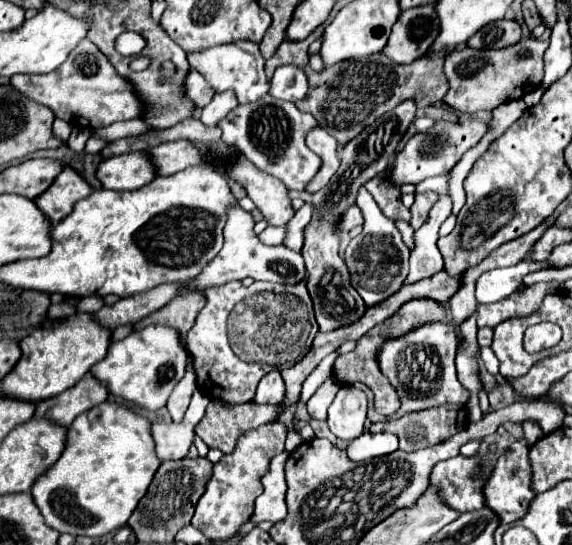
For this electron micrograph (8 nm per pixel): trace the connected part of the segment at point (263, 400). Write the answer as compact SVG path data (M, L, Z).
M275 370L275 372L269 372L267 376L263 376L263 380L259 382L259 388L255 392L255 404L281 404L283 400L283 378L281 374Z

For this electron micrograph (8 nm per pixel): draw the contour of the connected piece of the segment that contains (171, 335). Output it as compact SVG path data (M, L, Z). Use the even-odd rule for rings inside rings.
M147 326L139 332L131 332L127 338L113 342L107 356L91 368L91 374L107 384L111 396L133 402L145 410L157 412L165 408L173 388L185 374L187 350L183 350L181 338L173 328Z

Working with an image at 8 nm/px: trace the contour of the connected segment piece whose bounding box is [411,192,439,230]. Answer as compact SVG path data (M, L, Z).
M423 192L423 194L415 194L415 202L411 206L411 226L413 230L417 230L423 220L427 220L427 212L431 210L431 204L435 204L435 200L439 200L439 196L435 196L435 192Z

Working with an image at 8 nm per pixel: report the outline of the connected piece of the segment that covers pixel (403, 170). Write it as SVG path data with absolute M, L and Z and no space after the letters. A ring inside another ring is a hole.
M469 118L463 122L437 120L427 132L413 134L407 140L405 148L393 156L393 160L389 164L391 166L391 180L395 180L395 184L403 186L403 184L417 184L429 176L447 174L461 160L461 156L489 132L489 128L491 128L489 122L479 120L479 118Z

